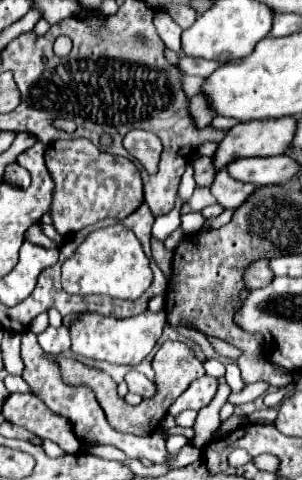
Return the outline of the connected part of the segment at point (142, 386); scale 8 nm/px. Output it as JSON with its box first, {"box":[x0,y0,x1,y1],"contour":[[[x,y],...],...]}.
{"box":[126,379,156,397],"contour":[[[126,379],[126,385],[128,385],[130,393],[138,393],[142,397],[152,397],[154,389],[156,389],[154,383],[148,379]]]}

